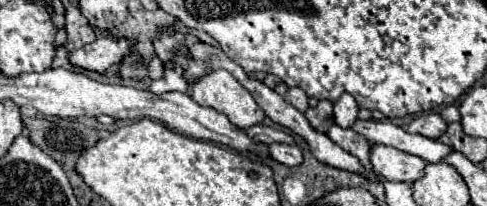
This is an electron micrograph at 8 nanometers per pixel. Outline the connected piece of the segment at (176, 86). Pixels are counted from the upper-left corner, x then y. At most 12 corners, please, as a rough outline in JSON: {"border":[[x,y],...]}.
{"border":[[180,67],[164,69],[164,77],[150,83],[156,95],[190,89]]}

